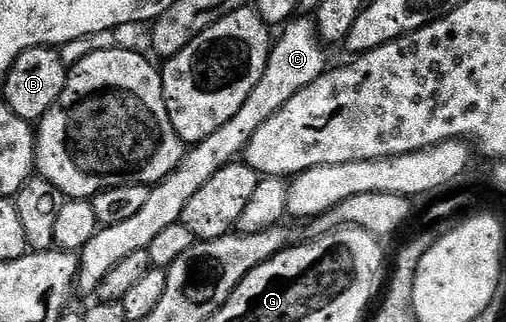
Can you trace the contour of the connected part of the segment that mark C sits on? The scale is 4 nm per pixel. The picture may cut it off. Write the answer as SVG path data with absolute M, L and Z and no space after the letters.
M293 17L283 24L279 34L275 36L272 52L266 61L266 69L262 77L258 77L258 85L254 85L250 97L242 101L242 109L238 109L238 113L234 113L234 117L230 117L230 121L226 121L222 129L210 133L206 141L189 146L185 150L184 159L179 167L149 190L146 205L142 205L142 209L135 217L130 217L119 225L100 227L95 237L84 246L83 251L79 252L79 290L81 287L88 293L96 292L102 277L106 277L106 273L110 273L110 269L114 269L114 265L118 265L122 257L147 249L150 241L158 237L158 233L170 229L170 225L179 223L182 209L186 209L190 197L194 197L194 193L206 181L210 181L210 177L214 177L218 169L237 162L243 156L244 146L248 144L250 137L254 137L254 133L258 133L258 128L266 121L270 121L270 117L274 117L274 113L278 113L278 109L282 109L282 105L286 105L286 101L290 101L294 93L302 93L306 85L318 81L318 77L324 75L329 63L324 56L326 47L320 41L315 18Z

